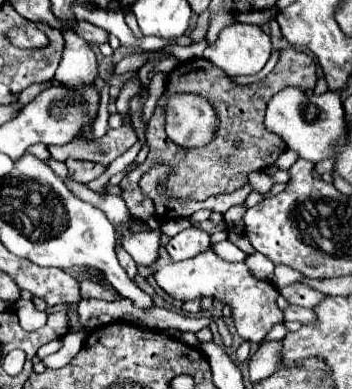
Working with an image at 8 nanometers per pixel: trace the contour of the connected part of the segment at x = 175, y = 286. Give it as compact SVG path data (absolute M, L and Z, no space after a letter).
M159 247L159 257L155 259L155 263L149 267L137 265L137 269L139 269L139 275L145 279L155 277L157 285L177 301L213 297L213 299L219 299L223 305L229 305L237 333L245 341L261 343L273 325L283 323L283 311L277 307L277 297L279 297L277 287L271 281L255 279L245 263L231 263L221 259L213 249L207 249L193 259L175 263L171 261L167 249Z

